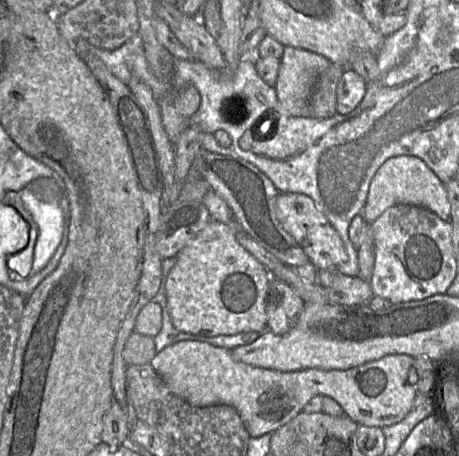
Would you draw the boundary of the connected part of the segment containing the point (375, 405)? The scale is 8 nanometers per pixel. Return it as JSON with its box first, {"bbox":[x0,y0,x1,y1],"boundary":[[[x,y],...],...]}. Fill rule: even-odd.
{"bbox":[149,341,417,438],"boundary":[[[181,341],[156,353],[149,363],[169,390],[194,407],[210,407],[225,404],[239,414],[251,438],[274,432],[291,421],[314,396],[324,395],[340,404],[345,414],[357,424],[385,427],[400,422],[412,410],[417,394],[415,384],[409,381],[409,373],[415,358],[407,354],[390,354],[378,360],[366,362],[347,370],[304,369],[281,372],[251,366],[233,359],[231,350],[208,343]]]}

